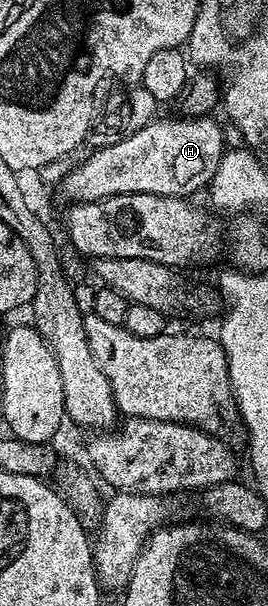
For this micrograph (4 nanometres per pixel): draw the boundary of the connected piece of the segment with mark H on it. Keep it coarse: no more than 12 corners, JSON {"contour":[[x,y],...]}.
{"contour":[[157,117],[64,177],[72,203],[192,197],[226,150],[212,117]]}

